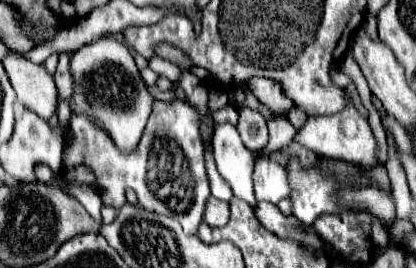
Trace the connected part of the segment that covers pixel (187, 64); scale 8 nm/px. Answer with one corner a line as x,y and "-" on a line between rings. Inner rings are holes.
166,43
158,44
155,48
155,52
162,58
171,61
172,63
180,66
182,69
189,69
192,67
190,58
184,52
174,46

